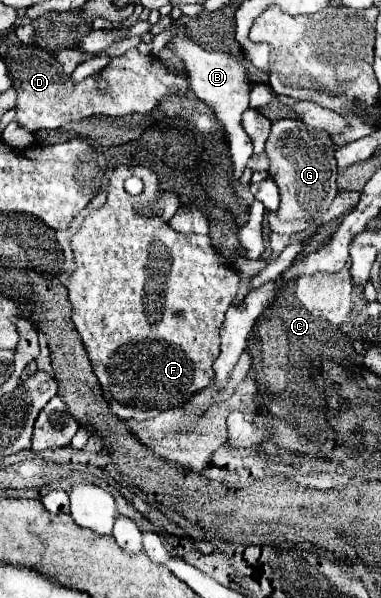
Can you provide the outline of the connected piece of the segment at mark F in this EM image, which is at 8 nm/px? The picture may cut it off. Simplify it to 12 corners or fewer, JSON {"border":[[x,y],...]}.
{"border":[[119,165],[71,239],[111,413],[211,385],[237,271]]}

